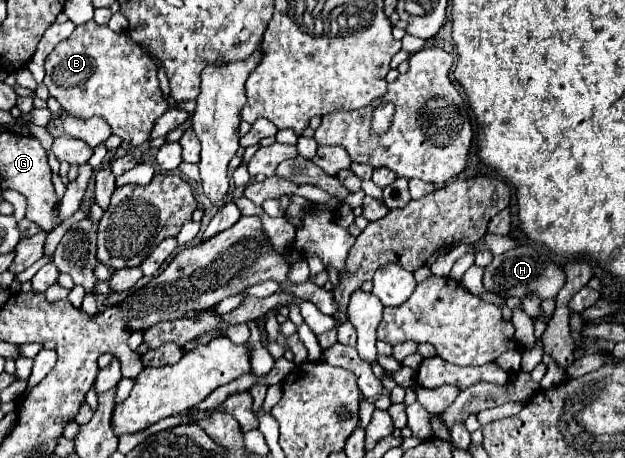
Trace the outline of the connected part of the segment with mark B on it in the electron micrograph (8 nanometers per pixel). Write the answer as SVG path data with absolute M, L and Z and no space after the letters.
M95 21L75 27L75 31L65 41L55 45L55 49L45 59L43 83L47 85L51 97L55 97L67 113L83 119L85 115L101 115L107 119L115 135L133 145L145 143L151 135L155 119L169 109L169 103L163 97L157 81L157 67L149 55L127 33L113 33L107 25L97 25Z

